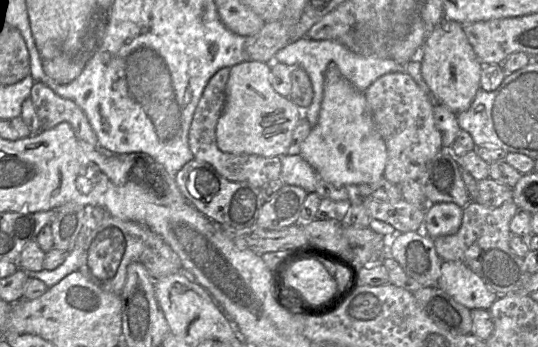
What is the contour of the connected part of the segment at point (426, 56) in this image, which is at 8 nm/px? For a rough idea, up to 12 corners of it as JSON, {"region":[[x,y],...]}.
{"region":[[456,21],[430,28],[419,53],[439,104],[470,109],[483,65]]}

